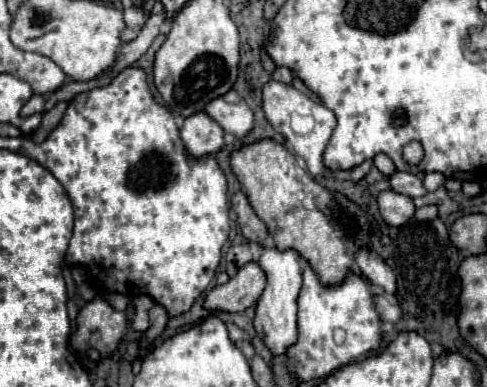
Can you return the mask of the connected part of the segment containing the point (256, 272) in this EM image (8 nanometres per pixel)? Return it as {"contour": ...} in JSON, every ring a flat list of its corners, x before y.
{"contour":[[256,261,246,263,238,273,226,283,208,291,204,307,210,311,230,311,238,313,252,307,266,287,266,275]]}

